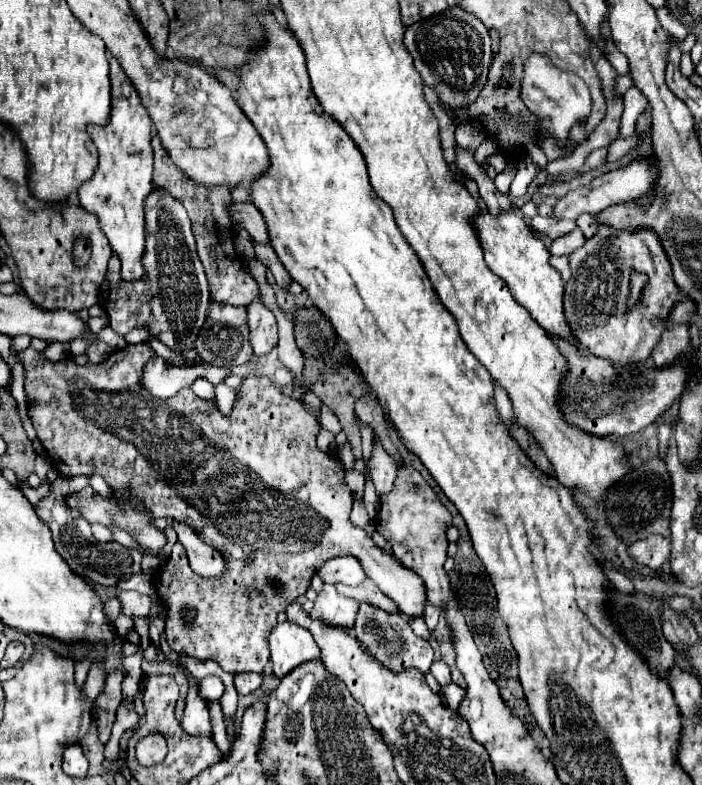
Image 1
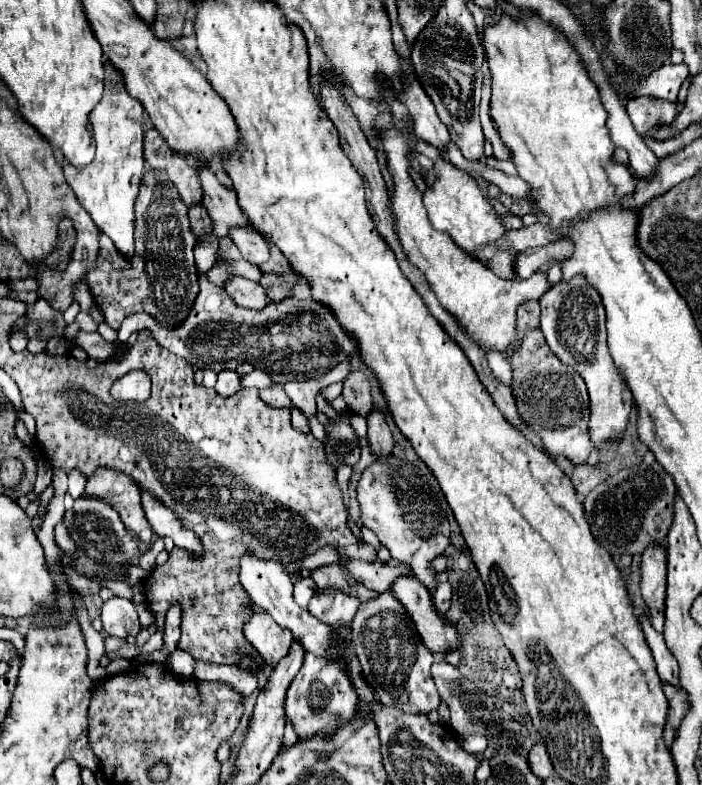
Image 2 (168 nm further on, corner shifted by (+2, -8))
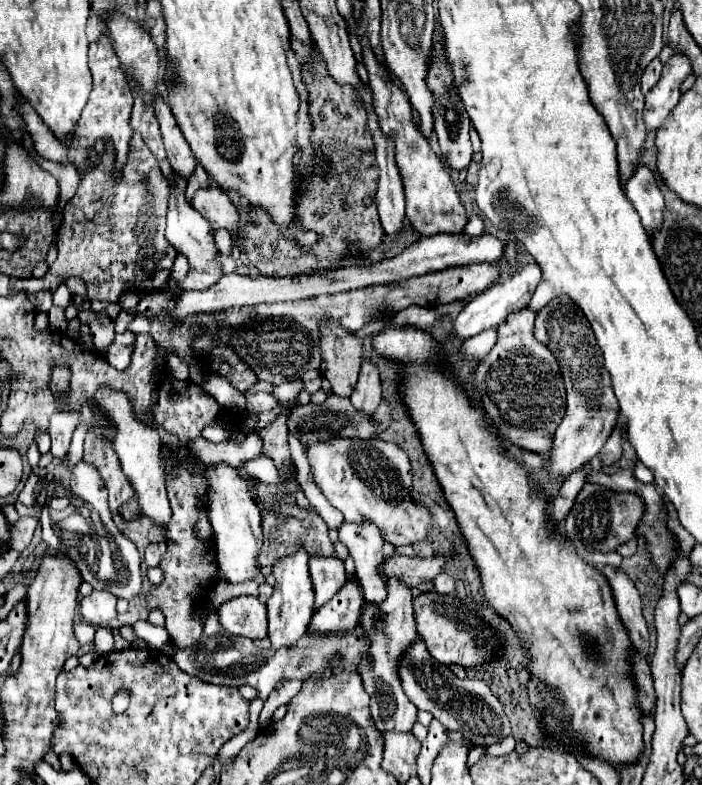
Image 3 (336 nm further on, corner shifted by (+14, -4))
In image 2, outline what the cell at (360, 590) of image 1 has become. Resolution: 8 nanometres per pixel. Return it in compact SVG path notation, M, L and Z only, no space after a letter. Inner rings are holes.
M323 565L311 573L313 581L319 589L339 589L347 595L355 595L359 601L369 601L379 597L375 591L367 591L363 585L357 585L349 577L345 577L345 571L339 565Z

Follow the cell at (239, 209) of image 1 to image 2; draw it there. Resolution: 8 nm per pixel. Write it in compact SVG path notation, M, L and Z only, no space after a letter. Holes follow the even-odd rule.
M199 169L199 177L205 189L205 209L213 219L213 233L217 237L225 237L233 227L253 227L243 215L235 191L223 187L209 169Z

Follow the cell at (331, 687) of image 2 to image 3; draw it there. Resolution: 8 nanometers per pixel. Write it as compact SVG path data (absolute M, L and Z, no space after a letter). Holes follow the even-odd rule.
M353 575L341 587L337 597L327 601L313 613L309 629L313 629L313 633L341 633L341 629L353 629L353 625L357 625L361 617L363 607L365 599L361 593L361 585Z

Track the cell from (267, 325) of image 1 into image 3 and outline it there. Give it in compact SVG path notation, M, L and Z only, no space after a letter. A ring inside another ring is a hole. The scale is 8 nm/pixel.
M177 175L175 183L169 185L171 193L169 193L169 211L167 211L167 229L165 229L165 237L167 241L173 245L173 249L177 253L183 253L189 263L191 263L191 271L187 273L187 277L181 280L169 278L168 285L163 291L169 291L175 287L181 289L205 289L205 285L213 285L213 281L217 281L217 277L223 277L219 263L215 261L215 255L219 253L215 243L213 243L213 229L211 225L187 203L185 199L185 183L187 179Z

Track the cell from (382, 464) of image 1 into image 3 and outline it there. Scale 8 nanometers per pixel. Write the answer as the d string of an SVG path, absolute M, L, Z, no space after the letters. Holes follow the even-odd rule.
M363 359L359 379L351 393L351 403L363 413L373 415L377 405L381 403L381 379L379 369L371 359Z

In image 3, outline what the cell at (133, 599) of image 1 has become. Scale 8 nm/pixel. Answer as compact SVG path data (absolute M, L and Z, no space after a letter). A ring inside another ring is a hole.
M93 591L89 597L83 597L79 603L79 611L83 611L83 621L91 625L109 625L117 619L115 611L117 597L107 591Z

